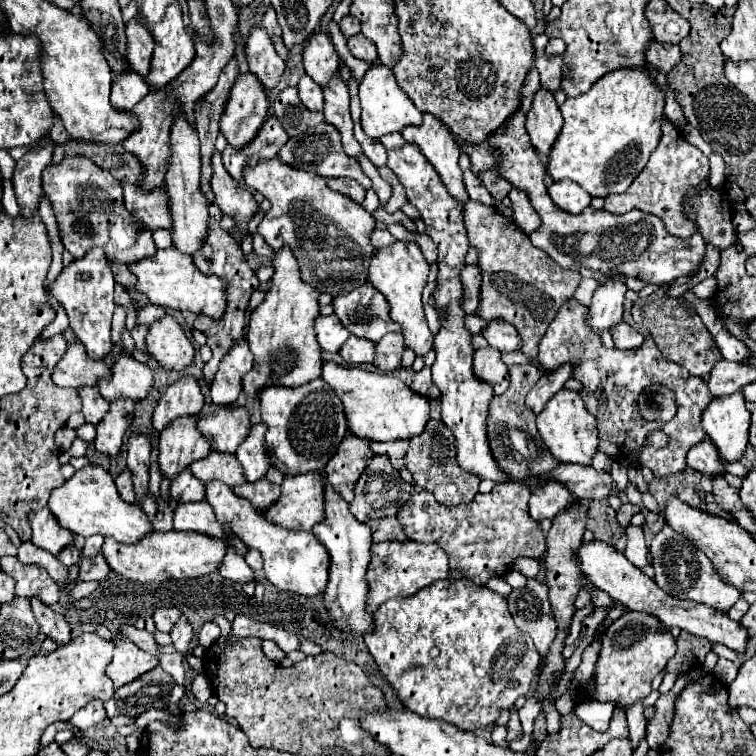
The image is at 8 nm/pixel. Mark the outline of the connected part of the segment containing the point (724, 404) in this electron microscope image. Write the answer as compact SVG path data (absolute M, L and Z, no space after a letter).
M742 392L714 398L702 414L702 428L708 434L708 438L716 444L722 462L738 462L748 446L748 428L750 428L750 412L746 410Z

